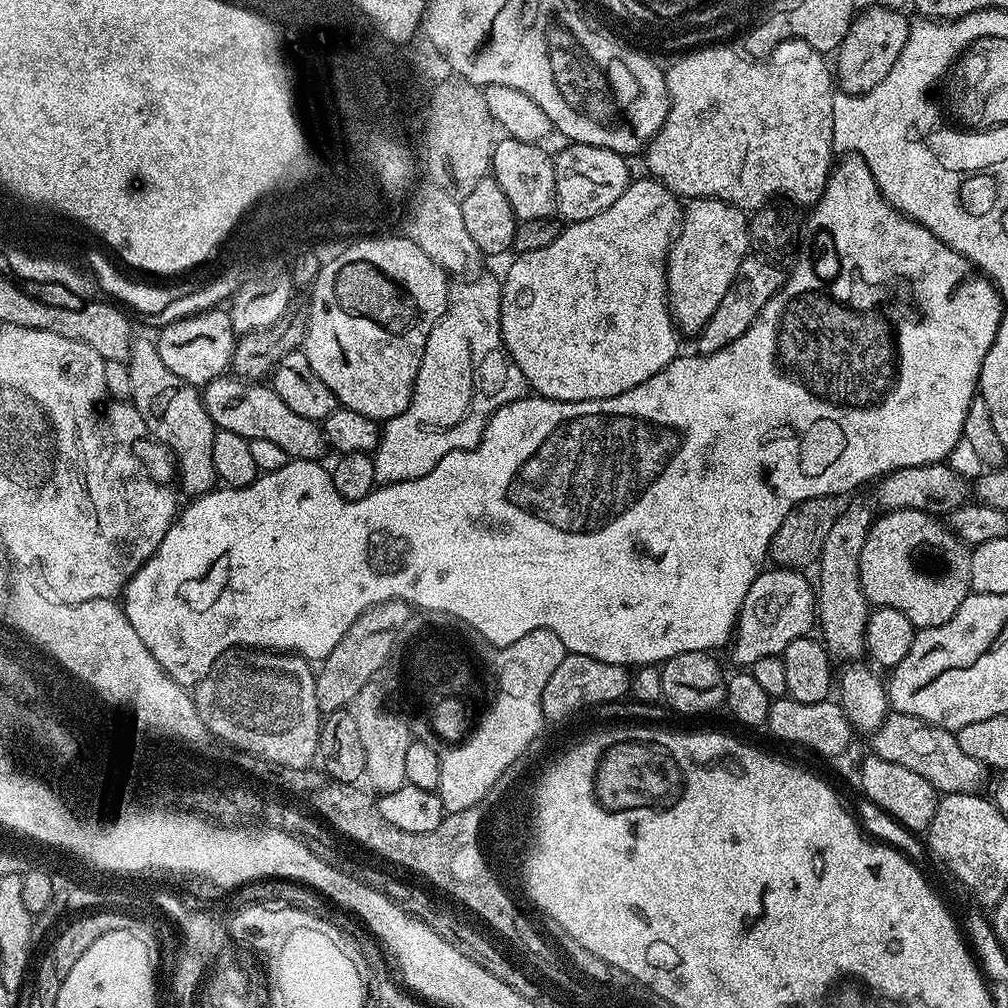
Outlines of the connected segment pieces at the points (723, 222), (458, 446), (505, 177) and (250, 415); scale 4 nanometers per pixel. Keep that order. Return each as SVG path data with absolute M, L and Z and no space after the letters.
M696 198L689 204L692 205L683 209L678 235L673 239L672 249L668 252L668 306L672 309L672 319L676 321L681 333L698 334L718 310L718 302L726 298L730 286L736 280L738 266L742 266L742 262L750 254L749 217L745 209L736 208L721 200Z
M484 275L465 279L465 284L457 292L455 289L451 293L444 317L434 326L434 330L430 330L430 338L426 338L426 350L422 354L422 366L418 366L418 378L414 382L410 406L383 425L380 444L372 456L377 485L422 478L422 474L430 474L430 470L434 470L434 466L438 466L446 454L476 447L489 418L504 404L525 395L522 370L518 370L508 355L504 339L500 336L501 281L497 277L495 280L492 276Z
M502 138L495 141L492 152L492 163L490 174L502 186L502 194L506 194L510 206L514 210L517 221L521 220L547 220L557 215L556 211L556 161L551 155L540 149L539 143L527 144L521 140Z
M232 375L219 376L202 388L206 414L210 414L219 431L238 434L247 441L263 438L275 442L294 460L316 460L326 452L324 430L317 421L294 414L294 410L290 410L290 406L286 406L286 402L282 402L282 398L278 398L276 391L267 383L252 378L239 380Z

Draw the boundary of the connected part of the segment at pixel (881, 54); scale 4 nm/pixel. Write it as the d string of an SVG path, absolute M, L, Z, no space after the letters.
M865 7L853 19L846 38L834 53L834 80L839 91L860 96L878 86L878 82L894 70L894 62L898 62L898 54L902 54L902 46L906 46L910 27L909 17L904 17L902 13L895 8Z

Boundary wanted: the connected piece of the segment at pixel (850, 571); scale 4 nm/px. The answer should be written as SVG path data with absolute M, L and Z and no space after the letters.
M852 500L840 509L840 516L834 522L826 543L822 546L822 554L818 561L820 568L820 584L818 580L818 628L824 631L823 643L833 657L845 656L845 661L856 662L865 655L864 631L870 605L862 590L860 563L862 562L862 546L866 542L866 534L872 529L874 519L873 505L864 500Z

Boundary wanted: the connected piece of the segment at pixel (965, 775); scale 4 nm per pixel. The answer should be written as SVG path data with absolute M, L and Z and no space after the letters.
M889 711L880 728L871 733L870 740L874 755L886 758L886 762L898 762L898 766L906 766L906 770L914 770L914 774L922 774L940 794L979 793L984 779L990 776L989 769L978 762L978 758L970 758L970 754L965 754L962 746L958 746L955 731L928 724L910 714Z

